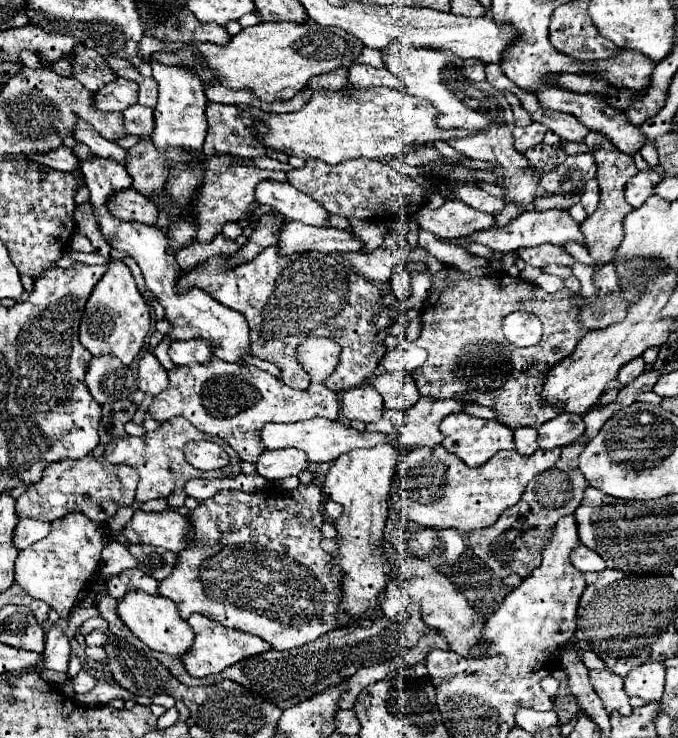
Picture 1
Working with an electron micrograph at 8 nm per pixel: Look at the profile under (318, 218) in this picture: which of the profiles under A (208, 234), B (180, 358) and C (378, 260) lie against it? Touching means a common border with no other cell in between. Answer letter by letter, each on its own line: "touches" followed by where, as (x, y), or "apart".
A: touches (263, 181)
B: apart
C: apart

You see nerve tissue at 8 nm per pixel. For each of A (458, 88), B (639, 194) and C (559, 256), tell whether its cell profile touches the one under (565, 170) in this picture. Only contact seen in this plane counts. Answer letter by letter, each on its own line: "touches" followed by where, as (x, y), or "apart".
A: touches (540, 186)
B: apart
C: apart

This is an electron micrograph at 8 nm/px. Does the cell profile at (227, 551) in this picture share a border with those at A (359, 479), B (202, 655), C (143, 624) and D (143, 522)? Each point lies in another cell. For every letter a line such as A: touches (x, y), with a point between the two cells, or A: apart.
A: touches (340, 586)
B: touches (231, 627)
C: touches (175, 604)
D: touches (191, 535)

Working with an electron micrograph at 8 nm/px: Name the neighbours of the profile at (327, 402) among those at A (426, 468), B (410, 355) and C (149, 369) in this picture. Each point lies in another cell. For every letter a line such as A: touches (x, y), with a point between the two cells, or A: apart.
A: apart
B: apart
C: touches (168, 384)

